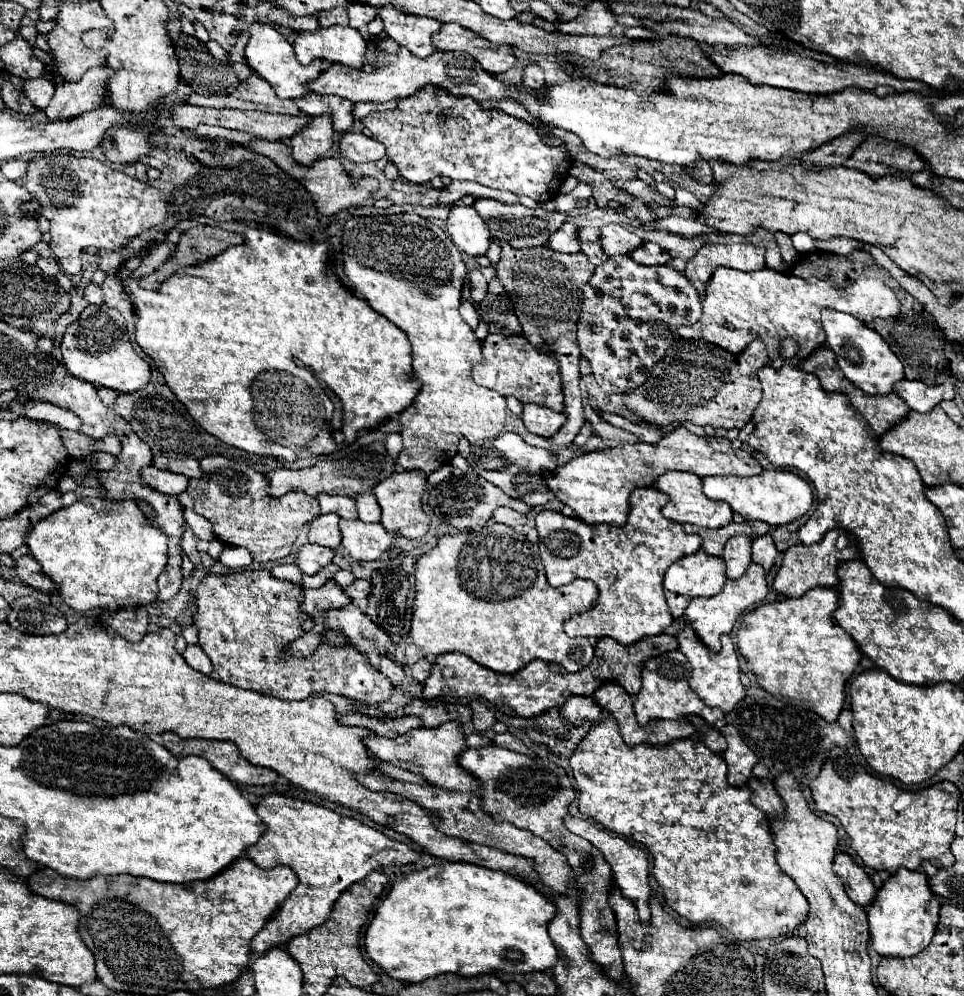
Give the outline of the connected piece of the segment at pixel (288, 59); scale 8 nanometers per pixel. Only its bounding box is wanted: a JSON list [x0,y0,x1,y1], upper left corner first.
[244,23,322,99]

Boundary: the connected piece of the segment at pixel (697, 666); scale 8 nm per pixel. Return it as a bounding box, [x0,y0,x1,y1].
[674,621,746,713]

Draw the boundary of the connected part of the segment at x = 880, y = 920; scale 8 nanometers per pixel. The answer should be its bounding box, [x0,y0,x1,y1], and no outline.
[868,869,940,957]

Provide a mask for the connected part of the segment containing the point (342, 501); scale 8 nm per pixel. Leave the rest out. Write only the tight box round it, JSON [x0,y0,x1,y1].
[316,495,356,519]

